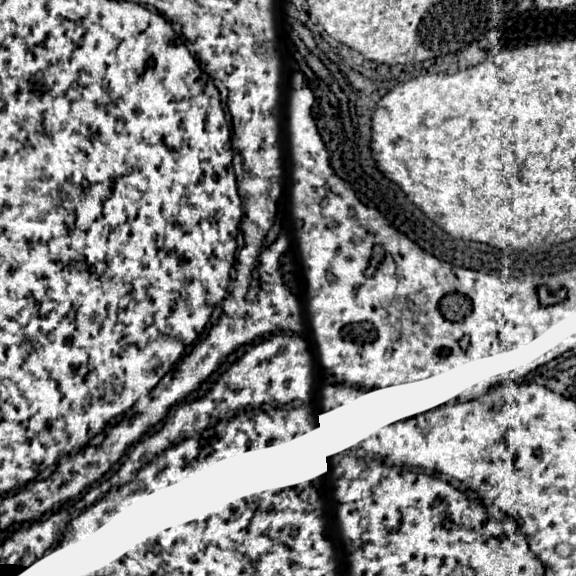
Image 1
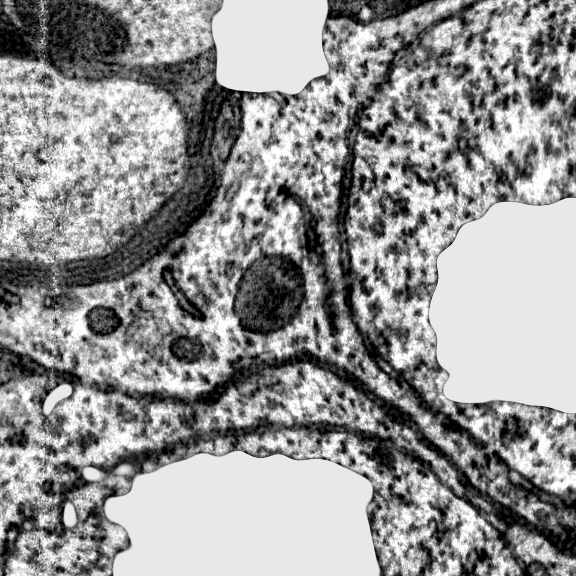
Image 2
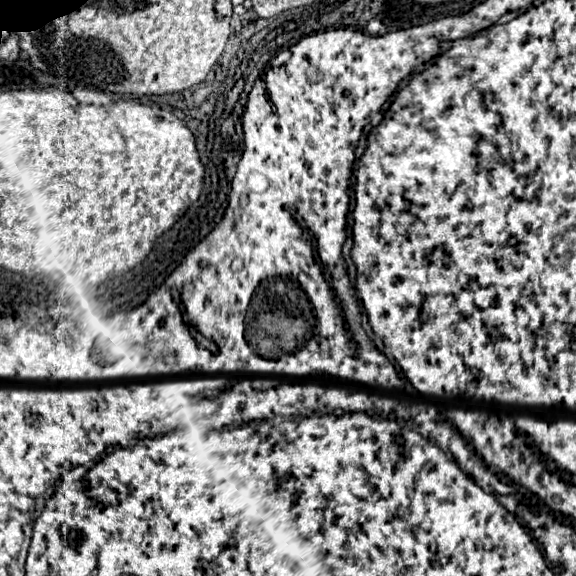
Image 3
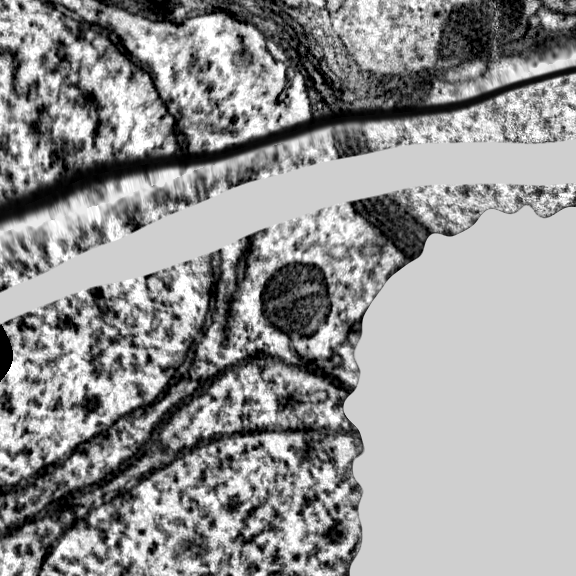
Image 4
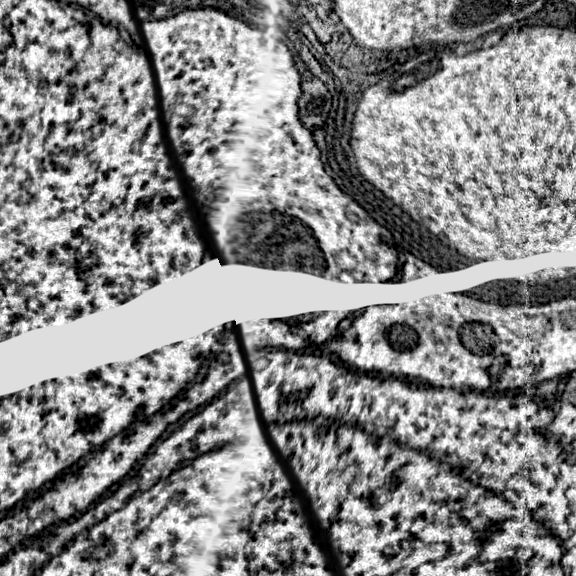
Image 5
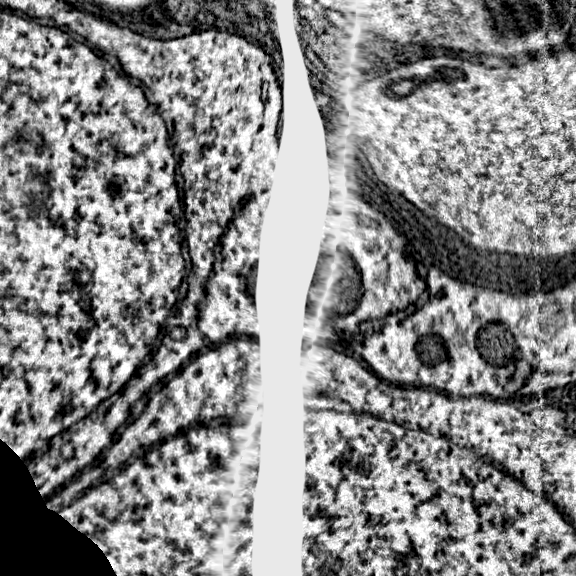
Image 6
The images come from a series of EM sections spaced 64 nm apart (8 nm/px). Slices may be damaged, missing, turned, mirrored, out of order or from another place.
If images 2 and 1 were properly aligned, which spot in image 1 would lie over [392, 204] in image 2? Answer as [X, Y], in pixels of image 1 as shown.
[185, 191]

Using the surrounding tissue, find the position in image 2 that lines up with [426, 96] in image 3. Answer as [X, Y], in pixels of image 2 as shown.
[415, 79]

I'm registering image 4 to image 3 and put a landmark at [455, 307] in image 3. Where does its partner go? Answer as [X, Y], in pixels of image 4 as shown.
[134, 297]

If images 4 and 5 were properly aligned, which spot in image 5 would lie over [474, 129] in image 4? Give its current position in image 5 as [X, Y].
[479, 153]

